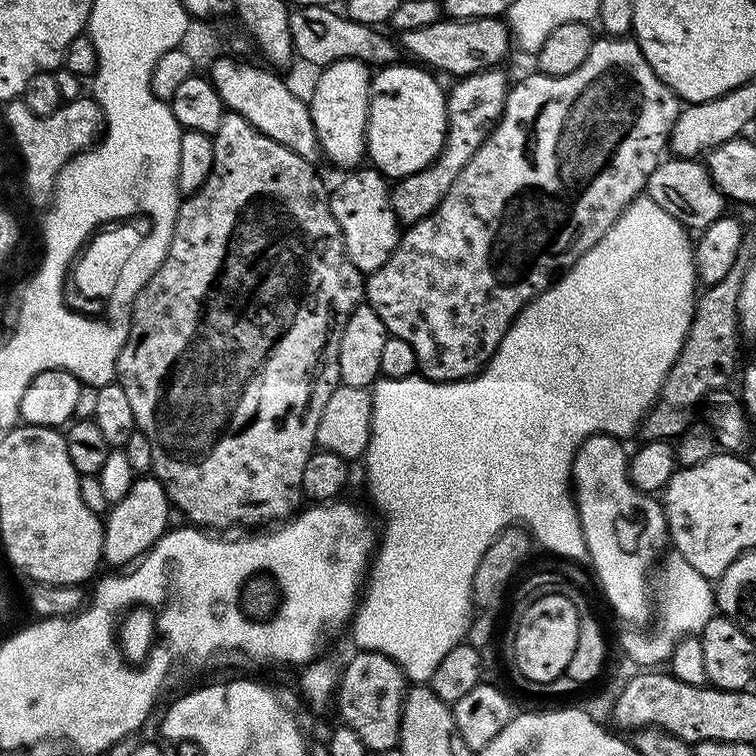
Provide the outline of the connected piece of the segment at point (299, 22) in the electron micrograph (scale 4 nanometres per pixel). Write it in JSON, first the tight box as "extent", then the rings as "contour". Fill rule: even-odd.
{"extent":[288,4,402,70],"contour":[[[304,4],[301,8],[293,7],[288,13],[292,51],[316,70],[329,68],[334,62],[360,60],[369,66],[387,66],[397,63],[402,52],[395,39],[388,37],[379,27],[354,22],[343,11],[335,12],[332,8],[323,8],[320,4]]]}

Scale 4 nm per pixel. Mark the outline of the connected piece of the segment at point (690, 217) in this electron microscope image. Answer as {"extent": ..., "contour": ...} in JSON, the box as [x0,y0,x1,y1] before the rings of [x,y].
{"extent":[645,158,727,232],"contour":[[[666,158],[651,172],[645,188],[652,201],[662,206],[687,229],[694,232],[704,231],[720,216],[725,215],[727,199],[717,188],[707,167],[690,158]]]}

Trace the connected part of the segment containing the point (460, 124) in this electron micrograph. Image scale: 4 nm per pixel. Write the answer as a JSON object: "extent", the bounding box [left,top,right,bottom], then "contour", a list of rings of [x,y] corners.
{"extent":[391,67,510,226],"contour":[[[499,67],[485,68],[483,71],[461,76],[456,85],[447,89],[448,97],[448,129],[444,135],[442,150],[422,170],[409,176],[401,176],[391,185],[392,205],[401,225],[411,226],[422,218],[426,218],[450,194],[450,186],[458,179],[458,174],[470,162],[484,144],[489,132],[495,128],[504,113],[504,103],[508,97],[510,79]]]}

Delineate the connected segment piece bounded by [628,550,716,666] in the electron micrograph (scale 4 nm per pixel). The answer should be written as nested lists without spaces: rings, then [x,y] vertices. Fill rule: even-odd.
[[[674,550],[663,557],[664,565],[654,576],[654,612],[660,615],[652,636],[632,636],[628,640],[628,652],[640,666],[656,666],[659,660],[667,661],[672,655],[672,647],[683,636],[695,636],[710,622],[716,612],[716,594],[713,581],[708,580],[686,558]]]

